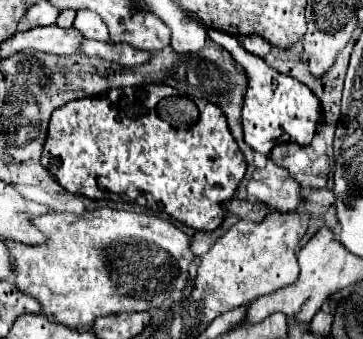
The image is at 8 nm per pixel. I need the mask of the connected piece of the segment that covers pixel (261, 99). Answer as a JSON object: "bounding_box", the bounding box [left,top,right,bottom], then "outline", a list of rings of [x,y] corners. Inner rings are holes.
{"bounding_box":[208,30,322,156],"outline":[[[208,30],[208,38],[222,48],[226,48],[232,58],[244,66],[248,74],[248,92],[244,98],[244,108],[242,108],[242,120],[244,120],[244,140],[254,152],[260,152],[264,156],[270,156],[272,148],[280,142],[282,136],[288,136],[288,142],[308,146],[312,138],[316,136],[316,126],[322,120],[322,106],[320,100],[314,96],[314,92],[304,86],[302,82],[282,76],[276,70],[268,68],[266,62],[250,52],[246,52],[234,36],[228,36],[220,30]]]}

